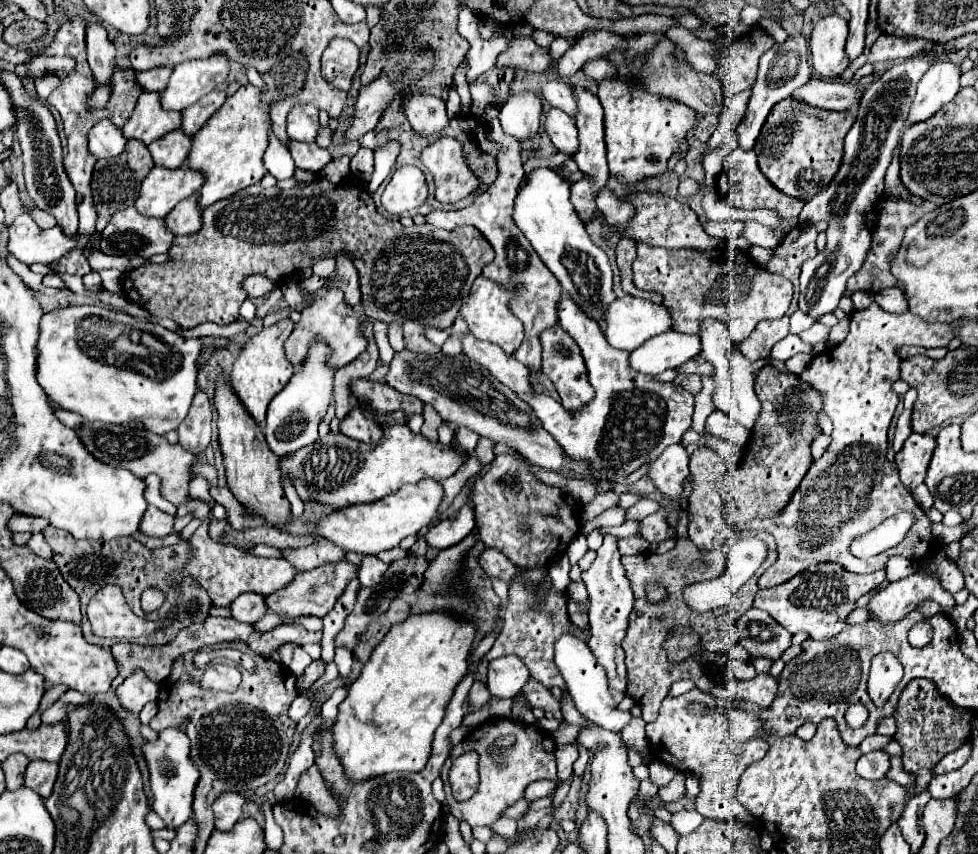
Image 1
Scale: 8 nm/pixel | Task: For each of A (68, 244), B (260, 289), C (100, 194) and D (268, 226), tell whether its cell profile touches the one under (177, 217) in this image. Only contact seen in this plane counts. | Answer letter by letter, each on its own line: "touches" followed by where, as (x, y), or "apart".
A: apart
B: apart
C: apart
D: touches (197, 230)

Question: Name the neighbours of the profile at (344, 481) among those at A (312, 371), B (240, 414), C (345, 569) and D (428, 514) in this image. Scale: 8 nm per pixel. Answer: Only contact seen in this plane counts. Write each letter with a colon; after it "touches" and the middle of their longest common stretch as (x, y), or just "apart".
A: touches (300, 447)
B: touches (280, 467)
C: apart
D: touches (387, 495)

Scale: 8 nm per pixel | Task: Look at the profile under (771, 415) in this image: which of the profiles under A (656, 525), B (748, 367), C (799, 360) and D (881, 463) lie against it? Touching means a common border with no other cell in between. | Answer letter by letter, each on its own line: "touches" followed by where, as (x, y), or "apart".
A: apart
B: touches (757, 399)
C: touches (794, 372)
D: touches (795, 491)

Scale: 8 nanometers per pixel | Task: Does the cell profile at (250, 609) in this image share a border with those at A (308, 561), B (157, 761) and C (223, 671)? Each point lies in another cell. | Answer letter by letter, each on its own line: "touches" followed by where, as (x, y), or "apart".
A: apart
B: apart
C: apart

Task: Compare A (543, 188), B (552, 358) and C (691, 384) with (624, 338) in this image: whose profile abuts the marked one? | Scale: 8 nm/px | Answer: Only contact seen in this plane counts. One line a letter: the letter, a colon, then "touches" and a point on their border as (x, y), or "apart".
A: touches (605, 309)
B: apart
C: apart

